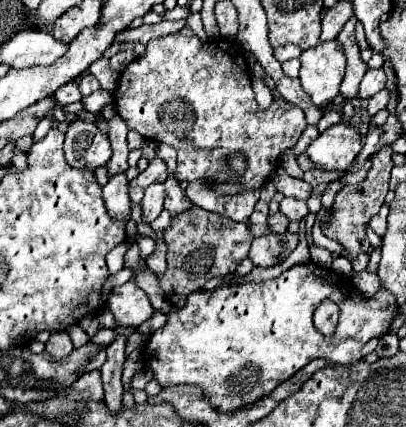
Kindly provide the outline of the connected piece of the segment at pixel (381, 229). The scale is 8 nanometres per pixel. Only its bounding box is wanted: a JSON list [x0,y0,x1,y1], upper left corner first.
[369,203,389,237]

